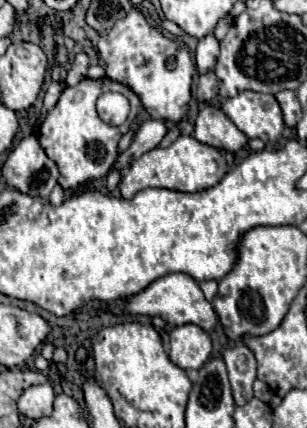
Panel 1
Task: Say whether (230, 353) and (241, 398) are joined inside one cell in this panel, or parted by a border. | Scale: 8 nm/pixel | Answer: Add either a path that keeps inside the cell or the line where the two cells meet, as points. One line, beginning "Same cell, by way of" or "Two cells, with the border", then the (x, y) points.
Same cell, by way of (236, 386)

